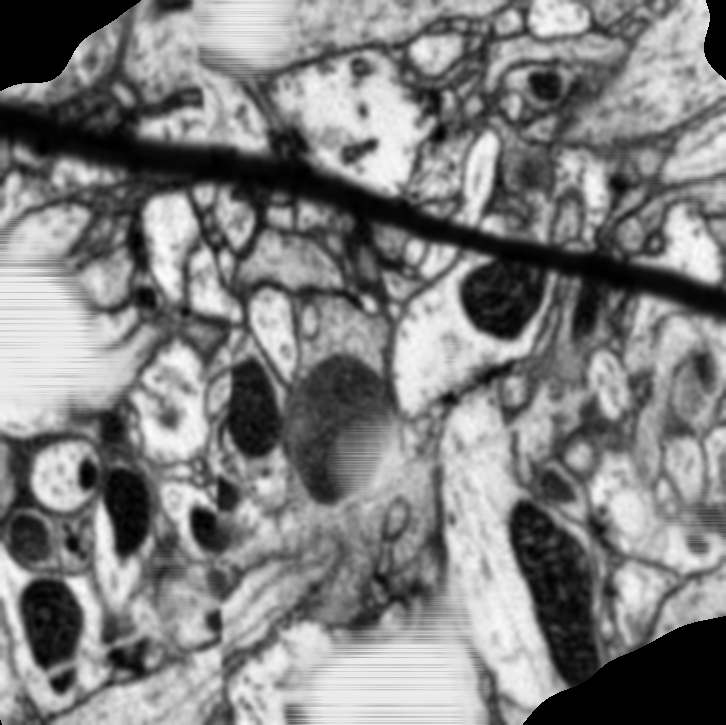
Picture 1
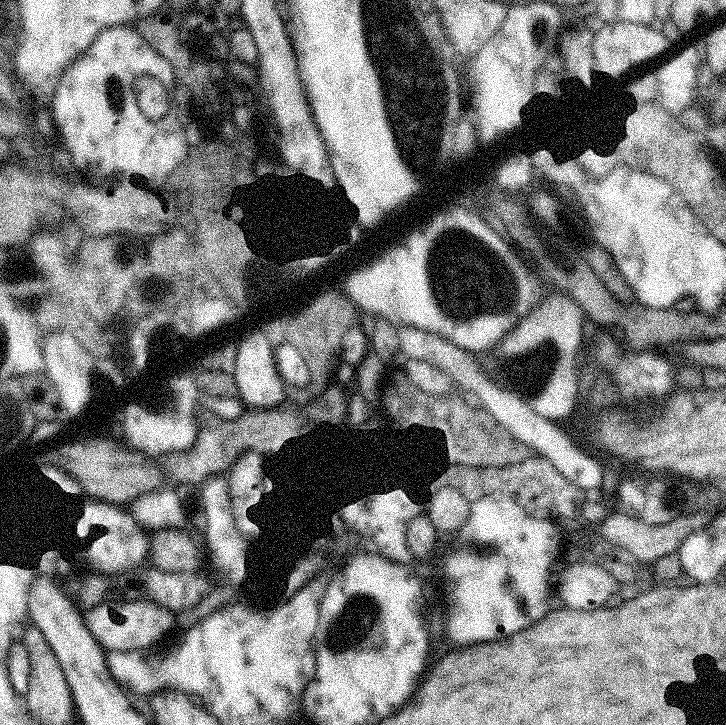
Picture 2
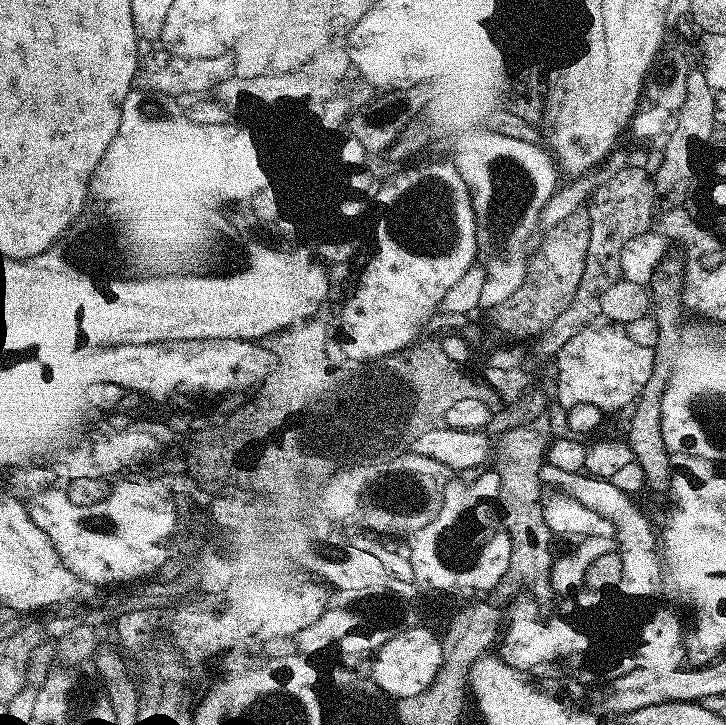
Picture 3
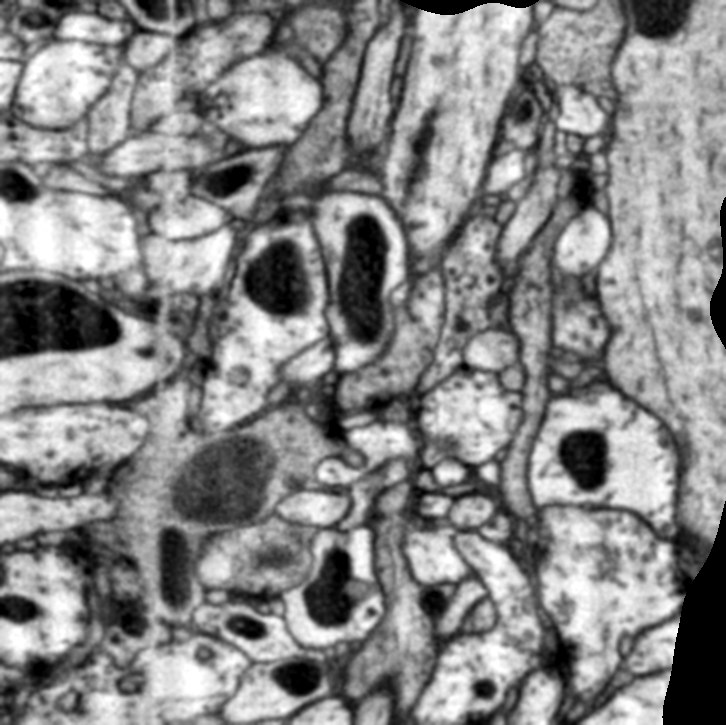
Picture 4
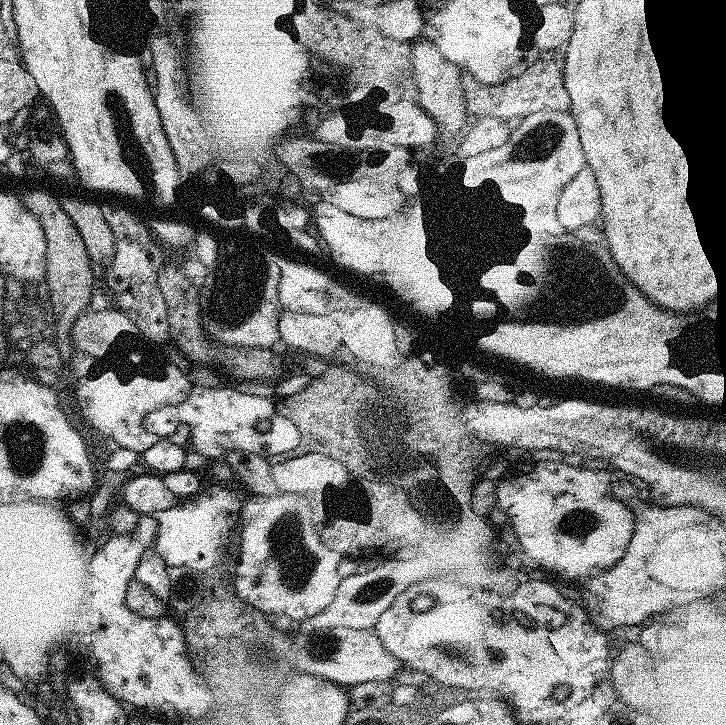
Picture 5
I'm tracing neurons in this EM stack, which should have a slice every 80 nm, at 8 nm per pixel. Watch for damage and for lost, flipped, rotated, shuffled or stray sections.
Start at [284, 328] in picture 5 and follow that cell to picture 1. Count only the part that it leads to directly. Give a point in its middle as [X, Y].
[480, 174]

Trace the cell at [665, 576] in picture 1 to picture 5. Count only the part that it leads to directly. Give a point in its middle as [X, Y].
[582, 203]

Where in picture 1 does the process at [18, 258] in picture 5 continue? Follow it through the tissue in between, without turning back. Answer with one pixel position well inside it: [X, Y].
[430, 55]

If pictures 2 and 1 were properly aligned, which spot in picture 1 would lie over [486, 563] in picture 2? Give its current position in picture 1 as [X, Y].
[352, 138]

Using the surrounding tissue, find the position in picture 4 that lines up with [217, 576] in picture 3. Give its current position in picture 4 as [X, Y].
[125, 653]

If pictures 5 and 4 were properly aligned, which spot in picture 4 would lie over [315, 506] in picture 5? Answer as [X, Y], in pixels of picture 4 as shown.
[304, 541]

